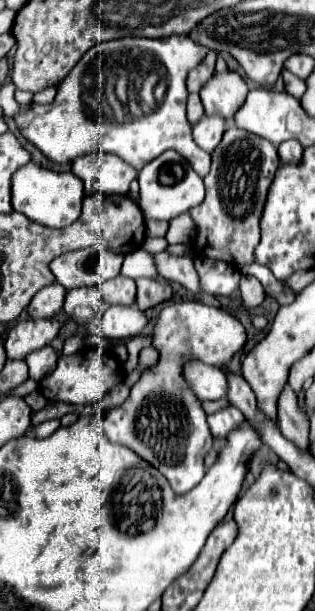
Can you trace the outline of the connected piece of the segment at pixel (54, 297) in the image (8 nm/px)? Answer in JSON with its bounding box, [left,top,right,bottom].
[27,282,67,320]

